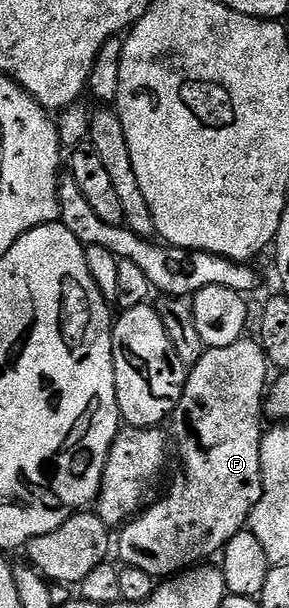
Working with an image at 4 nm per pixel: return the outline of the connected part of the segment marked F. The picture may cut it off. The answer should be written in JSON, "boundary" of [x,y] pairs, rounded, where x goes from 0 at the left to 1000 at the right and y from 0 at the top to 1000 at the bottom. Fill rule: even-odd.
{"boundary":[[[844,556],[806,563],[792,569],[765,569],[761,572],[716,572],[702,587],[668,600],[657,600],[647,613],[647,627],[640,628],[640,641],[619,656],[619,668],[606,673],[588,686],[585,702],[588,715],[599,719],[599,737],[619,742],[619,757],[633,762],[633,783],[619,783],[592,796],[578,816],[564,816],[550,824],[512,827],[464,852],[422,863],[419,873],[405,882],[405,914],[426,919],[422,926],[446,934],[474,938],[502,938],[502,944],[540,951],[588,951],[616,942],[647,939],[699,929],[730,913],[768,910],[772,901],[792,891],[792,885],[806,885],[824,875],[844,873],[858,867],[862,857],[872,854],[889,826],[910,816],[910,775],[903,773],[903,727],[917,712],[917,646],[931,638],[931,618],[924,625],[924,612],[931,613],[931,600],[924,586],[910,579],[910,567],[882,556]]]}

